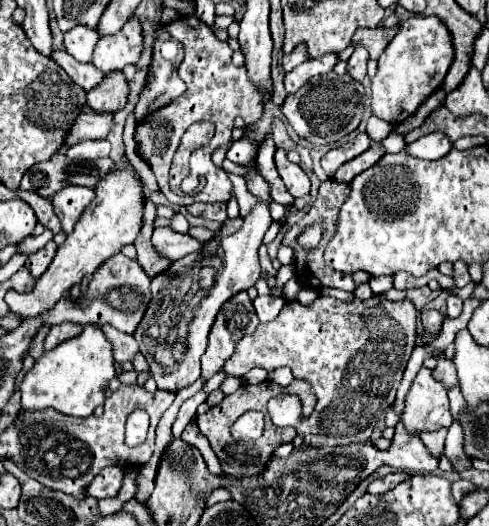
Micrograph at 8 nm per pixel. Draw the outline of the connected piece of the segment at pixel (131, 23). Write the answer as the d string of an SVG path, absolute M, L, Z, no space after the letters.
M130 16L124 28L114 36L100 36L94 48L92 62L104 74L122 70L126 64L136 64L142 52L144 36L142 36L142 22L138 16Z

